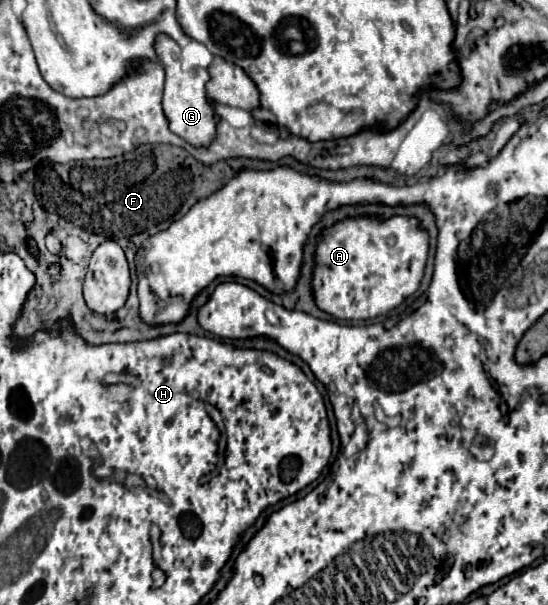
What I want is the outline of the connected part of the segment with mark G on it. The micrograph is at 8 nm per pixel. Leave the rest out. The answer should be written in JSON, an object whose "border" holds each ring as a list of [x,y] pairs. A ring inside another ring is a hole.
{"border":[[[157,34],[155,40],[155,52],[157,60],[165,68],[165,96],[163,96],[163,110],[169,120],[169,128],[187,140],[193,146],[207,146],[215,138],[215,126],[217,126],[217,116],[213,110],[211,100],[205,96],[205,84],[209,80],[207,70],[195,68],[185,72],[181,68],[181,48],[175,40],[171,40],[165,34]]]}

